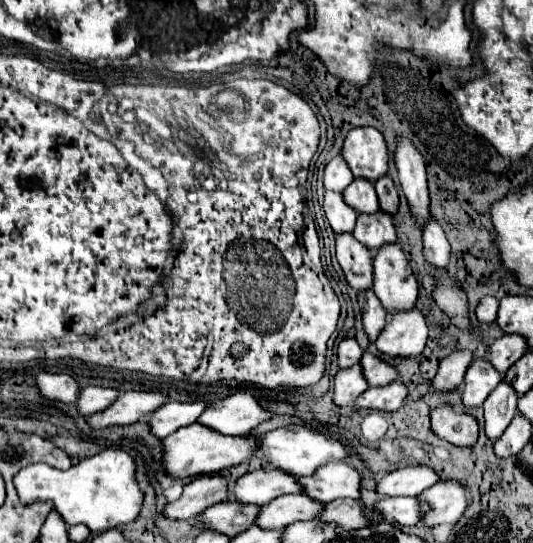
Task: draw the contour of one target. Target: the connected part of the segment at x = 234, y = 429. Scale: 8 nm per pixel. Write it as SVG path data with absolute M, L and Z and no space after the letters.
M239 391L221 401L211 403L197 419L203 427L209 427L221 435L241 435L255 425L271 419L269 411L263 411L253 395Z

